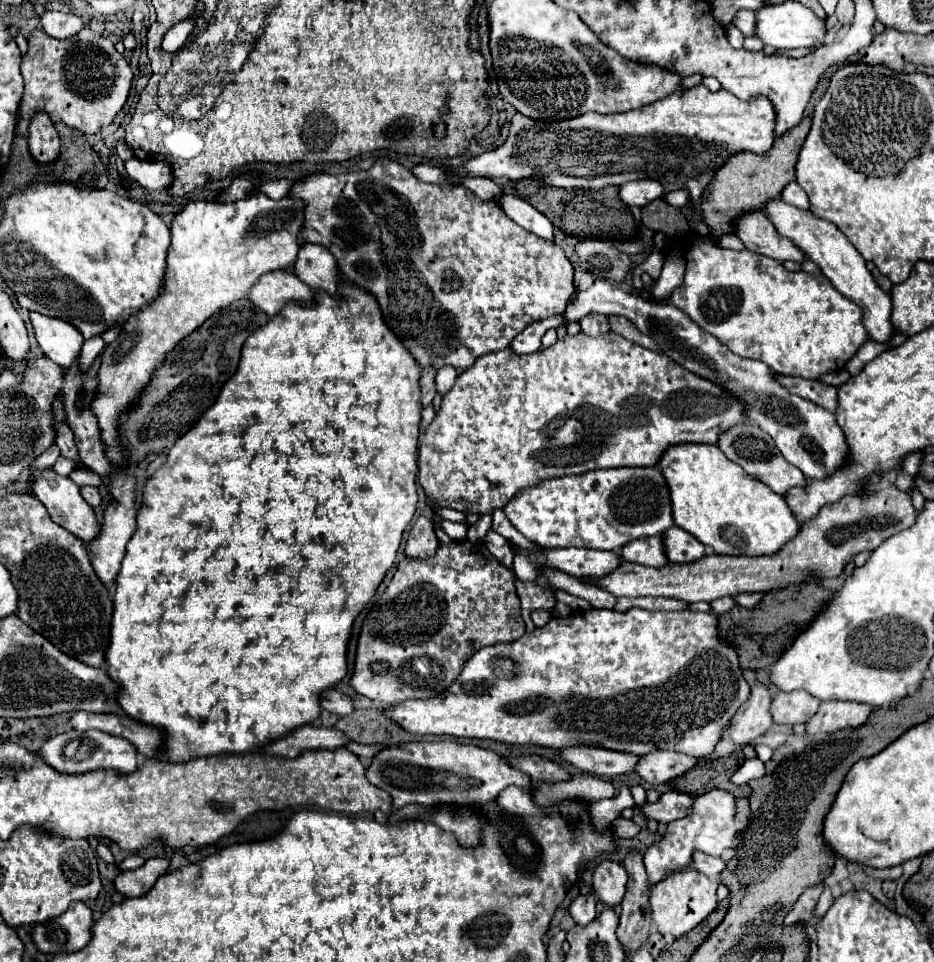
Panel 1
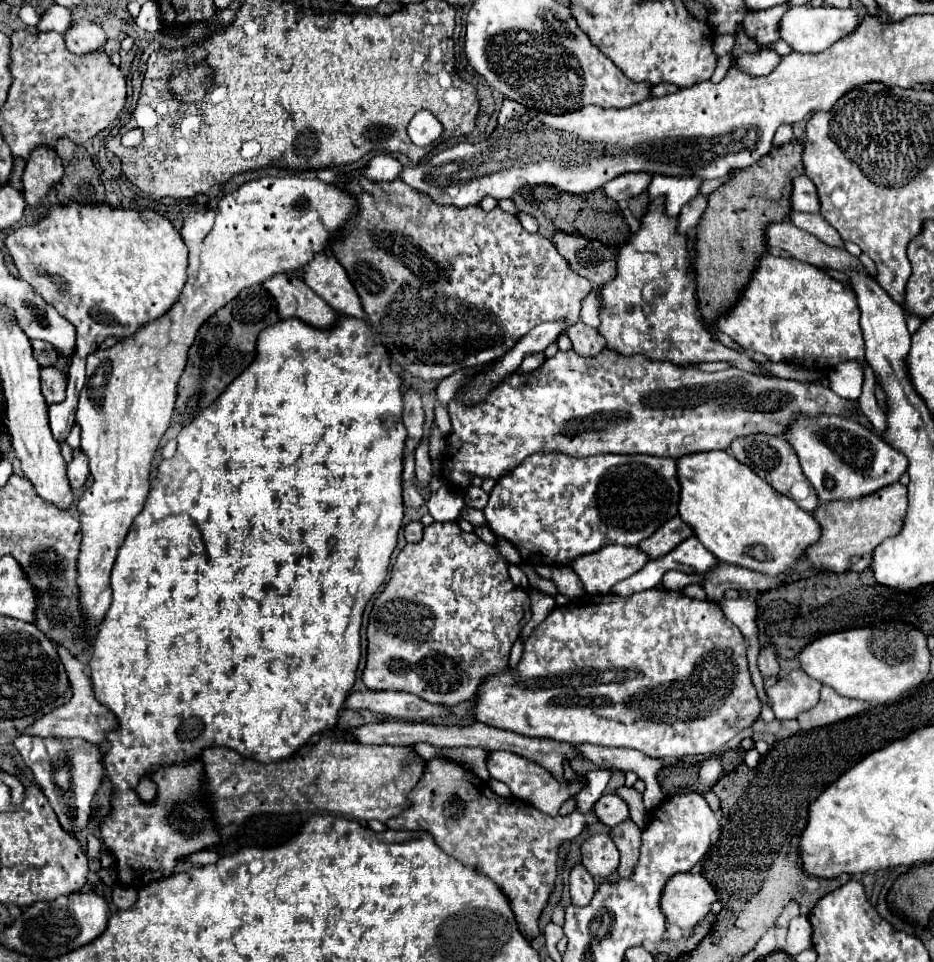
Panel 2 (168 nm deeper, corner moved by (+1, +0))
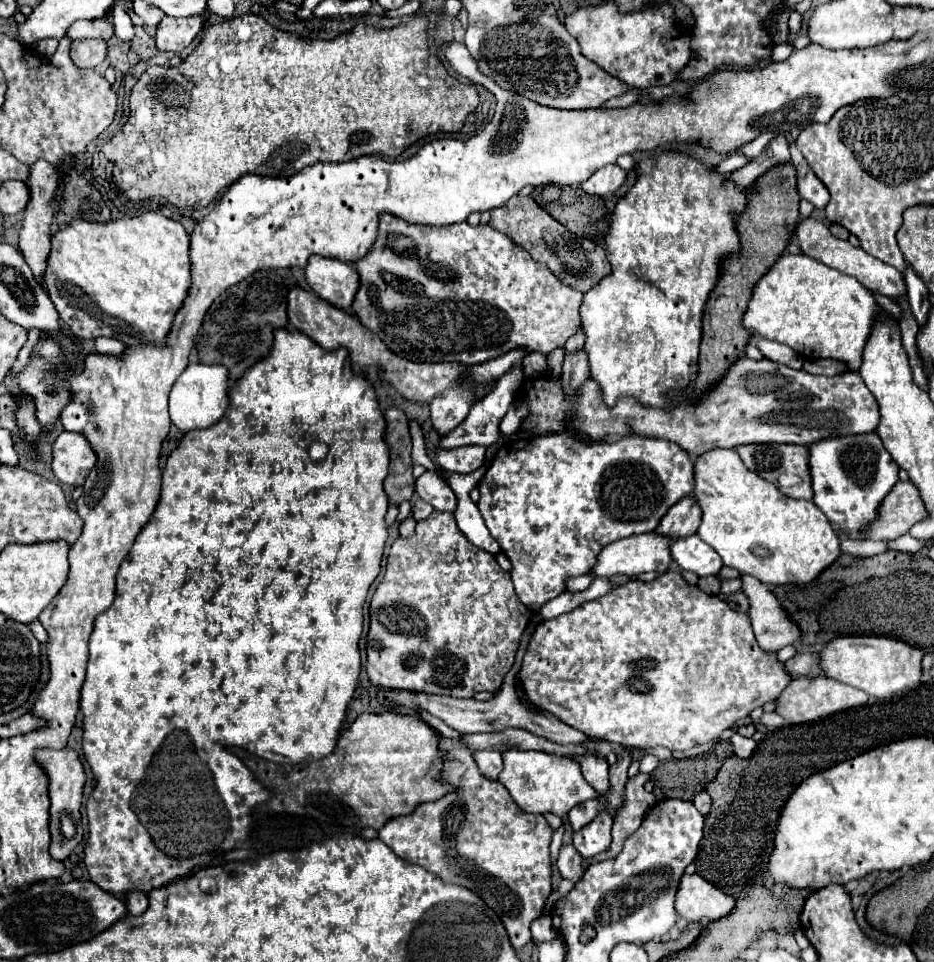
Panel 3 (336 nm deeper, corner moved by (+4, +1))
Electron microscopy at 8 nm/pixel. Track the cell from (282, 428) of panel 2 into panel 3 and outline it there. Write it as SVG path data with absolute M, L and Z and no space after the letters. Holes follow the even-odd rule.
M277 328L277 332L273 332L273 352L269 352L269 356L265 356L265 360L257 360L257 364L253 364L253 368L249 368L249 372L245 372L245 376L241 376L241 380L235 382L235 386L229 390L231 396L231 404L227 408L227 412L223 414L223 418L203 430L191 430L185 432L181 442L177 444L177 448L169 454L167 462L165 462L165 470L163 470L163 484L161 484L161 496L159 496L159 504L153 512L153 516L149 518L149 522L145 524L145 528L141 528L141 532L135 538L135 544L131 546L129 554L125 556L125 560L121 562L121 568L117 572L117 590L115 590L115 600L113 600L113 608L109 608L107 612L99 614L95 618L95 628L89 640L89 662L87 662L87 678L85 684L81 688L81 712L83 712L83 750L85 750L85 758L91 766L91 772L95 774L97 786L95 792L91 794L91 798L87 800L87 816L89 816L89 840L85 846L85 864L89 870L91 880L101 886L103 890L111 892L111 894L123 894L129 890L139 890L139 892L151 892L155 888L161 888L181 876L187 876L193 870L199 870L203 866L209 866L217 860L221 860L221 856L229 850L233 850L237 840L247 838L249 834L249 824L251 824L251 808L265 802L269 798L269 794L265 792L265 788L255 782L253 776L249 776L249 772L245 770L243 762L233 756L231 752L225 752L227 746L239 746L249 750L251 754L257 754L265 760L275 760L275 762L313 762L313 760L321 760L325 758L337 742L343 718L345 718L345 710L347 704L357 688L357 678L359 678L359 670L361 670L361 654L359 654L359 636L361 636L361 624L363 624L363 604L369 592L369 586L373 584L373 580L377 578L379 570L381 570L381 558L383 558L383 548L389 536L387 530L387 522L385 522L385 514L389 508L389 500L385 500L385 490L383 490L383 480L387 476L387 468L389 468L389 448L385 448L385 418L383 412L379 410L379 402L377 402L377 394L373 384L369 382L367 374L363 372L355 372L351 368L351 358L349 358L349 350L347 348L337 348L337 350L325 350L321 348L317 342L313 342L311 338L307 338L301 332L289 332L289 330L281 330ZM311 442L325 442L329 446L329 454L321 460L321 462L313 462L307 454Z

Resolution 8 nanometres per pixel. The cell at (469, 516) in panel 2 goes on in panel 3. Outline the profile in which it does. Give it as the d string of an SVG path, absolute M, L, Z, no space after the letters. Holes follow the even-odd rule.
M425 472L421 478L417 478L415 492L421 496L421 500L429 502L439 512L455 512L455 508L457 508L455 492L435 472Z

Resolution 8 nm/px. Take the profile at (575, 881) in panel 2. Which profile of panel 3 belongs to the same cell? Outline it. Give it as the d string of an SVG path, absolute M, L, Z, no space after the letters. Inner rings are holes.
M571 844L561 846L559 858L557 858L557 868L563 878L577 884L577 882L581 882L581 876L583 876L583 858Z

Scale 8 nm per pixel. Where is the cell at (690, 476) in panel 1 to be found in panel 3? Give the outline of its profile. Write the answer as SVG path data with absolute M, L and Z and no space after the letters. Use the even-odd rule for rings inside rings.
M709 450L709 452L701 454L701 456L695 460L695 468L693 468L693 470L695 470L695 490L693 490L693 498L695 498L695 502L699 504L701 512L703 512L703 520L701 520L701 526L699 526L699 530L697 530L697 536L699 536L705 544L709 544L709 546L723 558L723 564L725 564L725 566L731 566L731 568L739 570L741 574L753 576L753 578L761 580L763 584L775 584L775 586L777 586L777 584L805 584L805 582L811 582L817 574L821 574L821 572L841 554L841 550L839 550L839 544L841 544L841 542L837 540L837 536L835 536L835 532L833 532L827 516L825 516L813 502L809 502L809 500L793 500L793 498L781 494L775 484L763 480L763 478L757 476L755 472L749 472L749 470L745 468L745 464L741 462L741 458L737 456L735 450Z

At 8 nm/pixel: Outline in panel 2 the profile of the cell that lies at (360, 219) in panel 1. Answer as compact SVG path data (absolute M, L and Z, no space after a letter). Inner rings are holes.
M354 173L352 181L348 185L342 181L338 185L346 187L350 193L354 193L358 197L358 217L346 225L346 229L342 233L342 241L332 243L332 253L340 261L340 265L346 269L352 285L356 287L356 291L360 295L368 323L374 329L374 339L388 349L390 357L396 363L400 363L400 367L404 371L408 371L420 379L442 381L460 369L480 367L480 365L488 365L488 363L496 361L498 357L508 353L508 349L512 349L512 345L516 345L516 341L522 335L526 335L532 327L536 327L544 321L568 321L568 327L576 325L580 321L582 301L594 289L594 285L590 281L584 281L584 277L576 277L576 273L572 273L572 269L568 269L568 263L564 261L564 257L560 257L560 253L556 251L552 241L542 237L540 233L528 233L520 225L516 215L508 215L508 213L500 211L498 207L492 209L490 213L484 213L478 205L470 205L468 209L442 207L442 205L436 205L434 201L428 201L428 197L424 197L422 193L416 193L412 187L404 185L400 179L374 183L358 173Z

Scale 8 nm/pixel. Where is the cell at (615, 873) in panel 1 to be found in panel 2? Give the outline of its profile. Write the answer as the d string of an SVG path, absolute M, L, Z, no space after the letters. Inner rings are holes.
M608 833L590 835L582 843L582 865L588 867L594 877L608 879L618 869L618 861L618 849Z

